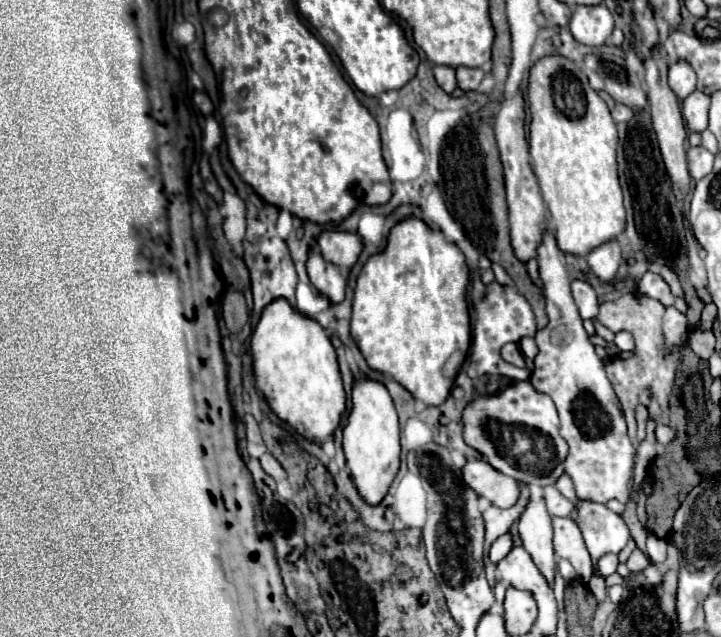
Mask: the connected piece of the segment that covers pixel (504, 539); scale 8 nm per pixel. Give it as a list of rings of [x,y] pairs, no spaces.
[[[504,534],[504,536],[500,536],[500,540],[496,540],[494,544],[492,544],[492,548],[490,548],[490,562],[492,564],[498,564],[508,552],[510,552],[510,548],[512,548],[512,538],[510,538],[510,534]]]

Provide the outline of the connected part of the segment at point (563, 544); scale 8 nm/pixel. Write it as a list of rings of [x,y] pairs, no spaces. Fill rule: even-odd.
[[[572,518],[554,520],[554,552],[556,556],[566,558],[584,582],[590,580],[592,560],[588,556],[588,550],[584,548],[584,540],[580,538],[578,524]]]

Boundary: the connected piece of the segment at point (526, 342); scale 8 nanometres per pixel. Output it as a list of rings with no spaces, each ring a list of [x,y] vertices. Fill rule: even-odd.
[[[525,337],[520,342],[521,352],[526,358],[534,358],[536,354],[538,354],[538,346],[536,346],[536,342],[534,338]]]

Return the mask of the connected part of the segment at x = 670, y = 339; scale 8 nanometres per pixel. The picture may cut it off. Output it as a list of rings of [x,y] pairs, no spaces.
[[[674,306],[666,308],[664,314],[664,336],[666,336],[666,344],[686,344],[688,342],[688,320],[682,312],[678,312]]]

